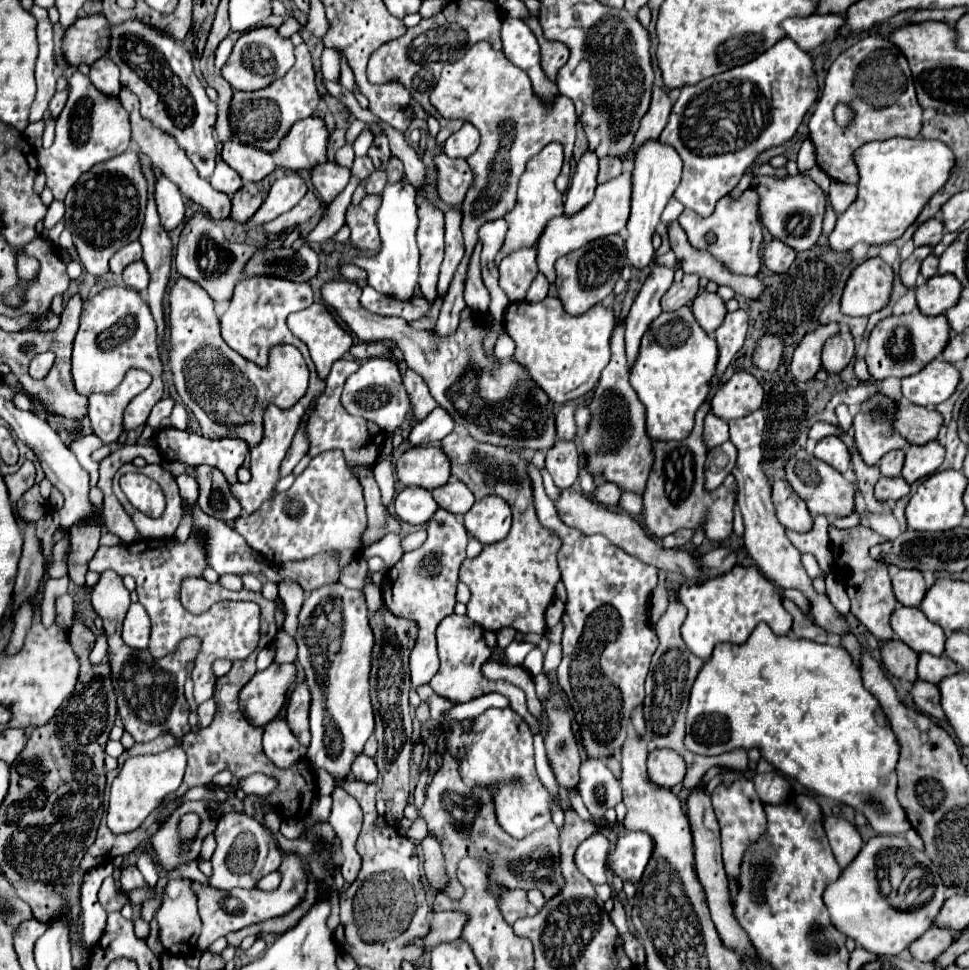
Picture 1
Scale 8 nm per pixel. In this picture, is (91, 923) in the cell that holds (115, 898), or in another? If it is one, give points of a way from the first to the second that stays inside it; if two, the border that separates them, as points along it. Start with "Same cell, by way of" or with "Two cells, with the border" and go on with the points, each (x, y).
Two cells, with the border (107, 914), (104, 908), (102, 908), (100, 901), (98, 900), (98, 892), (101, 888), (102, 882), (107, 877), (113, 876)

